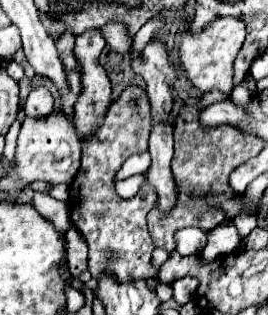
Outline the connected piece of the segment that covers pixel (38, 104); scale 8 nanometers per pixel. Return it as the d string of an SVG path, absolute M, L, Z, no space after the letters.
M36 87L34 91L30 91L24 111L28 117L34 117L34 119L52 115L54 113L54 99L52 99L50 91L46 87Z

